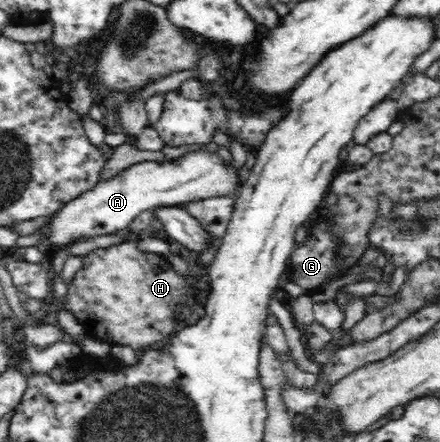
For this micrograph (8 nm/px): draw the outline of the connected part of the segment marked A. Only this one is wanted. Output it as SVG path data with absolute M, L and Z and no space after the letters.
M212 150L190 151L168 161L141 161L118 172L112 179L98 181L94 188L81 193L76 199L65 203L54 219L43 229L46 245L68 245L76 241L116 233L126 229L139 213L158 206L200 202L212 197L234 196L246 178L246 167L236 169Z

